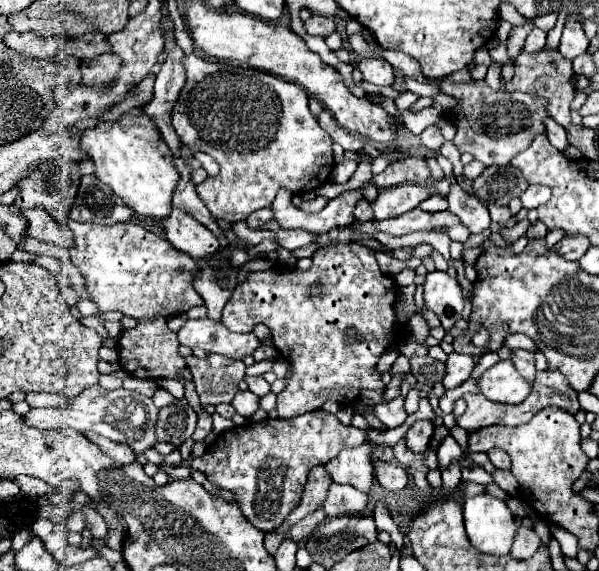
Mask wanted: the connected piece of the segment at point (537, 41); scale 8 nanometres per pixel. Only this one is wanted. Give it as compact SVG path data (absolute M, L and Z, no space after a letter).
M533 28L525 40L525 46L523 46L523 52L529 52L529 54L537 54L539 50L545 48L545 40L547 40L547 32L539 30L539 28Z

